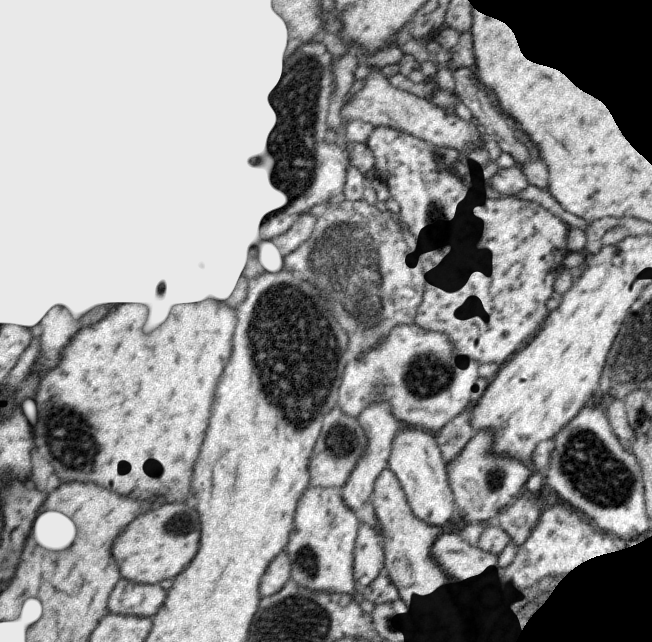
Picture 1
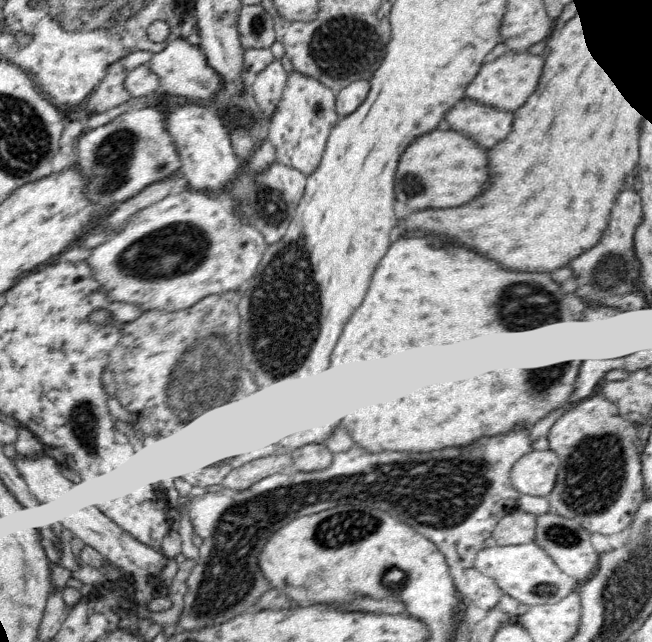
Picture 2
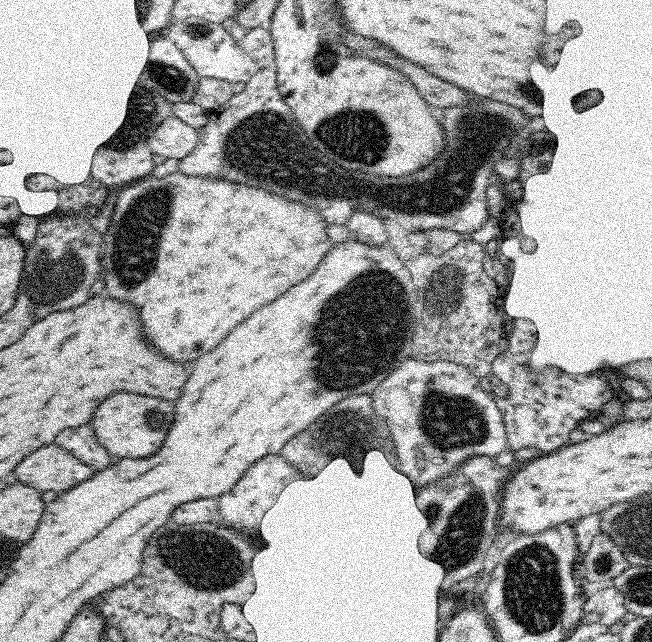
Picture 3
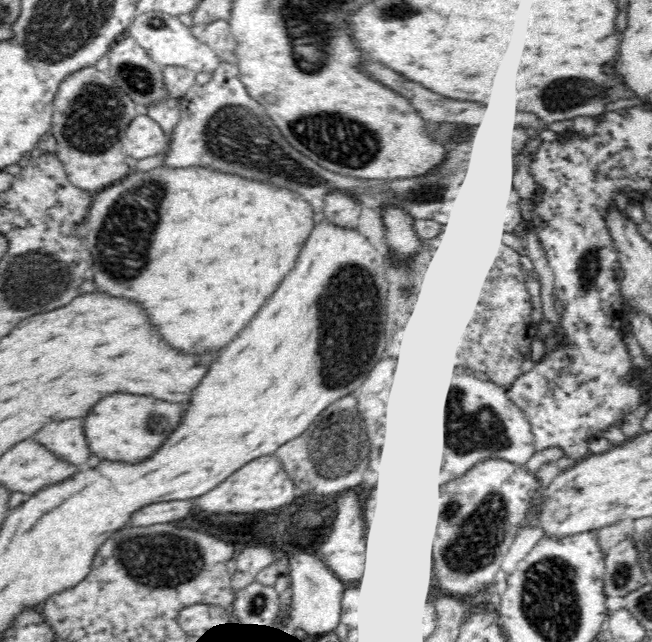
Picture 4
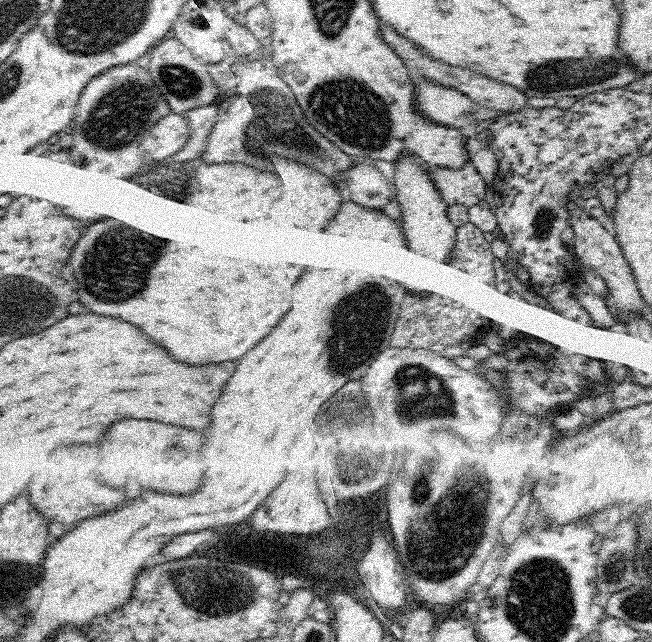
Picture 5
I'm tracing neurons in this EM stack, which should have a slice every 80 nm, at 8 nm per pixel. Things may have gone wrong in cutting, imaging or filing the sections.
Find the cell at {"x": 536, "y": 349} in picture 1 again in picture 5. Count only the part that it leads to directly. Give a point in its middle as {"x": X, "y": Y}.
{"x": 629, "y": 459}

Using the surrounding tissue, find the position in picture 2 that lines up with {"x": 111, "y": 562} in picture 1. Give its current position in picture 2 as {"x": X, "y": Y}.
{"x": 506, "y": 170}

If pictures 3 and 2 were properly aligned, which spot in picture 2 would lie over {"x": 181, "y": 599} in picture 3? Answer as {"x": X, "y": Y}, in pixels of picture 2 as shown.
{"x": 349, "y": 0}

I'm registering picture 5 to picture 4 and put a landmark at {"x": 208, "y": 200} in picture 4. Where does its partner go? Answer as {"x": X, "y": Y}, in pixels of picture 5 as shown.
{"x": 223, "y": 202}

